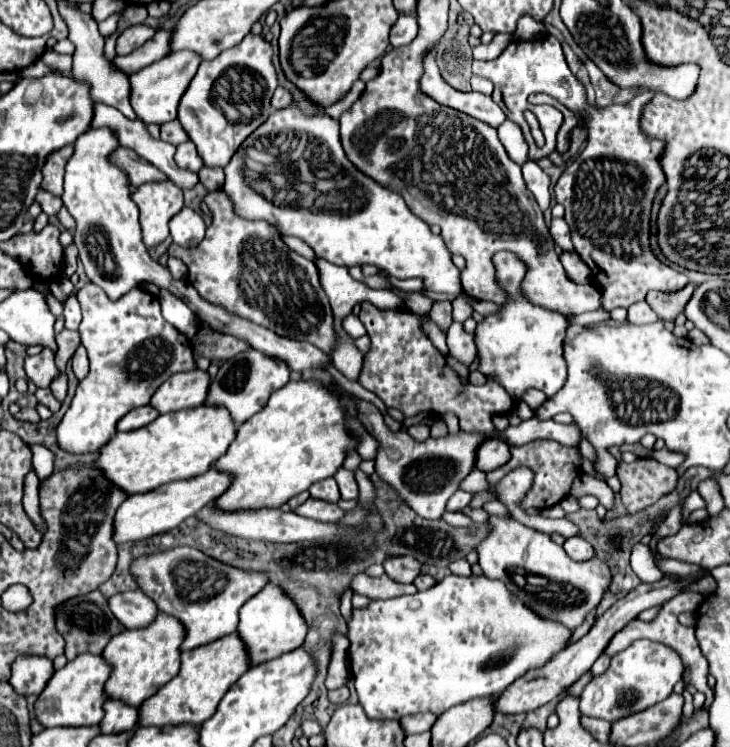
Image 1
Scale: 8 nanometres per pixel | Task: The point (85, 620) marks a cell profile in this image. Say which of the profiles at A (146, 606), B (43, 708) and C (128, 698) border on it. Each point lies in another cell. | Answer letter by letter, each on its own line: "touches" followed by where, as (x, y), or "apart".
A: touches (114, 615)
B: touches (84, 653)
C: touches (110, 639)

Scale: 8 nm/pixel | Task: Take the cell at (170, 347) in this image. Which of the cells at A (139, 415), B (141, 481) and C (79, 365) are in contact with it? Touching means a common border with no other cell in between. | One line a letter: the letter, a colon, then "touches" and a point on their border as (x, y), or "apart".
A: touches (127, 412)
B: touches (106, 441)
C: touches (88, 360)

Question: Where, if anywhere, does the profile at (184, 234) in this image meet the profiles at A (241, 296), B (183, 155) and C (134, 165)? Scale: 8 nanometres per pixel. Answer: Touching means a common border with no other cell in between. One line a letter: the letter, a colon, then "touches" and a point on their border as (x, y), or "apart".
A: touches (194, 245)
B: apart
C: apart

